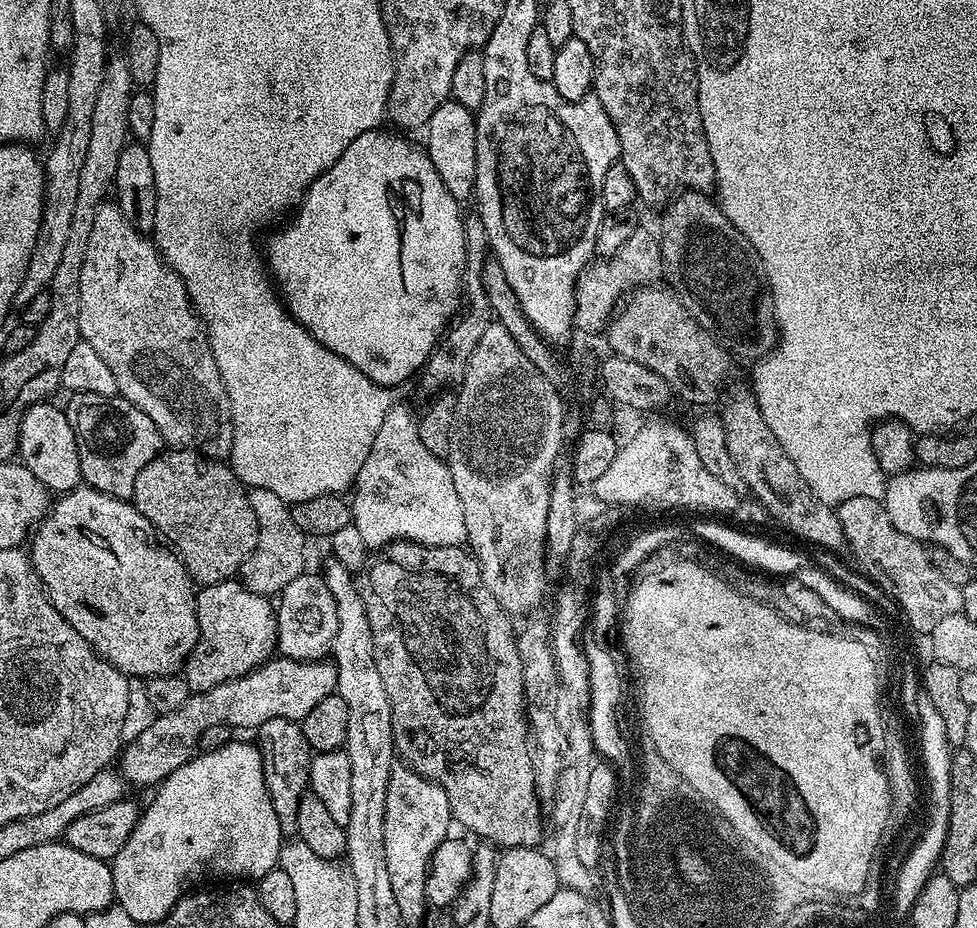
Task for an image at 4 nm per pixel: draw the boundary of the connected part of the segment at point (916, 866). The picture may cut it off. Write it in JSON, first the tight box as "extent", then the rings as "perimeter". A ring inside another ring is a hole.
{"extent":[896,694,953,908],"perimeter":[[[923,694],[917,695],[915,702],[918,708],[918,726],[920,726],[920,760],[924,763],[924,776],[928,779],[928,806],[926,812],[932,818],[928,824],[928,832],[924,832],[924,840],[920,840],[920,848],[912,852],[912,860],[904,864],[904,876],[900,876],[900,892],[896,892],[896,908],[898,908],[898,894],[922,894],[926,882],[937,871],[940,855],[946,842],[948,827],[944,824],[944,816],[950,818],[950,790],[952,789],[952,758],[953,745],[946,738],[946,729],[934,702]],[[908,884],[914,884],[914,890]]]}

